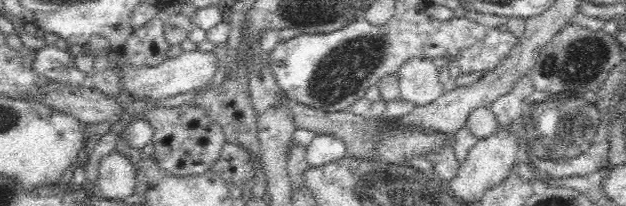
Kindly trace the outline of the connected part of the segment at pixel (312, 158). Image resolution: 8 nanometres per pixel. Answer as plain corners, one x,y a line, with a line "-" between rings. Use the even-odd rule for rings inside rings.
330,133
317,134
306,147
306,159
308,159
310,167
336,162
345,154
344,141

